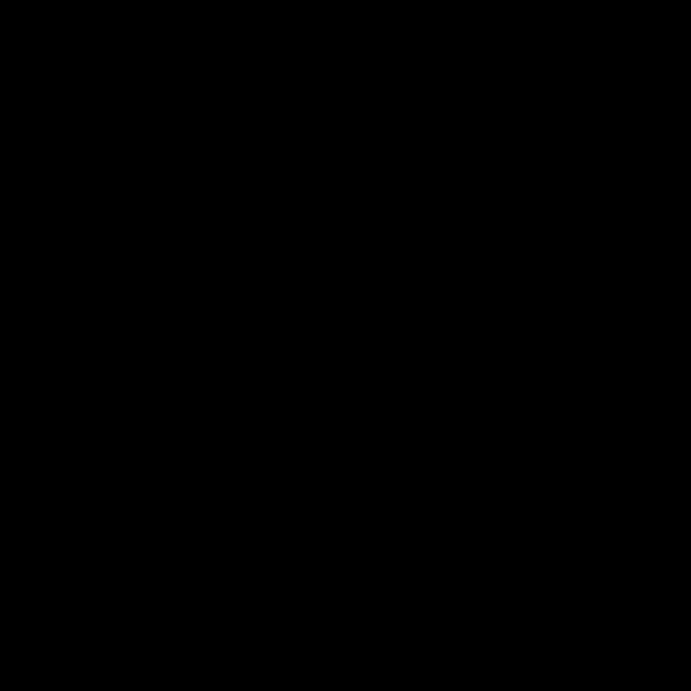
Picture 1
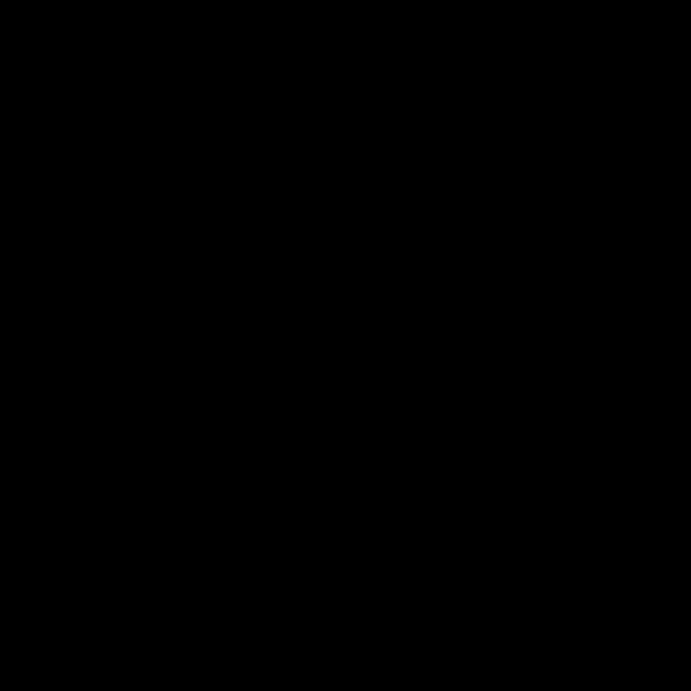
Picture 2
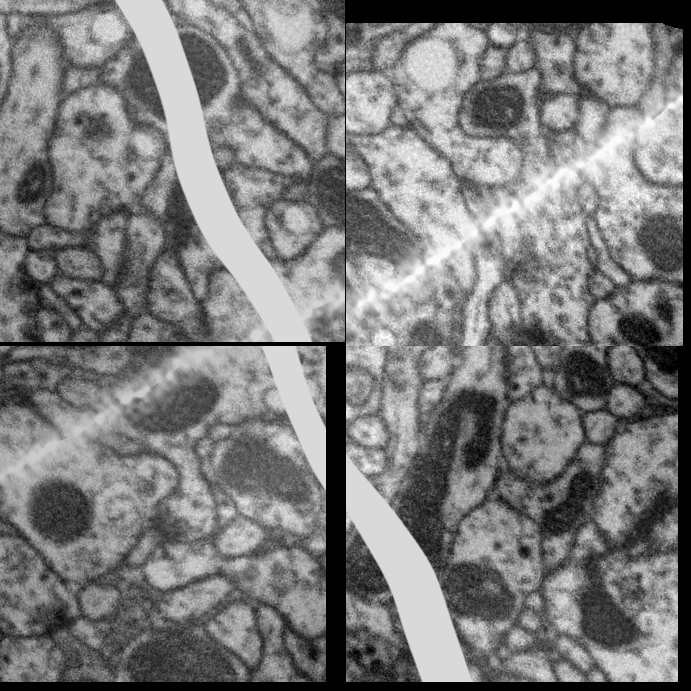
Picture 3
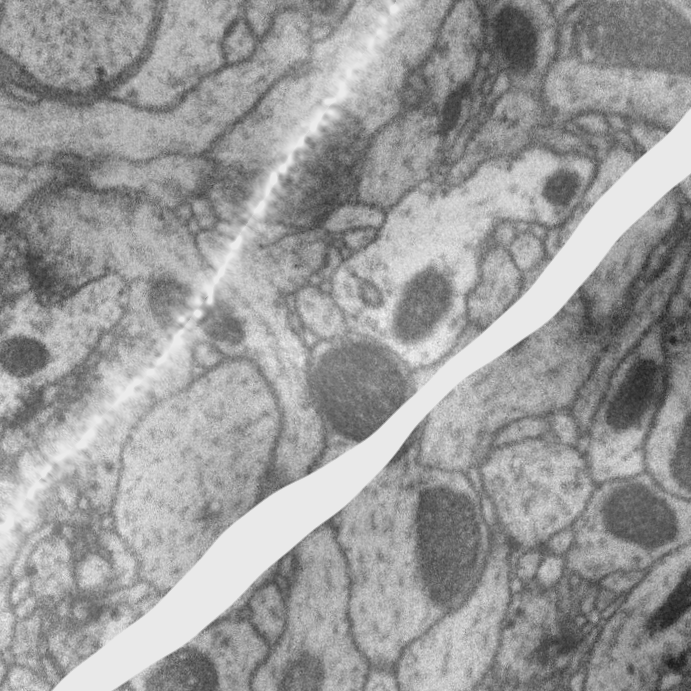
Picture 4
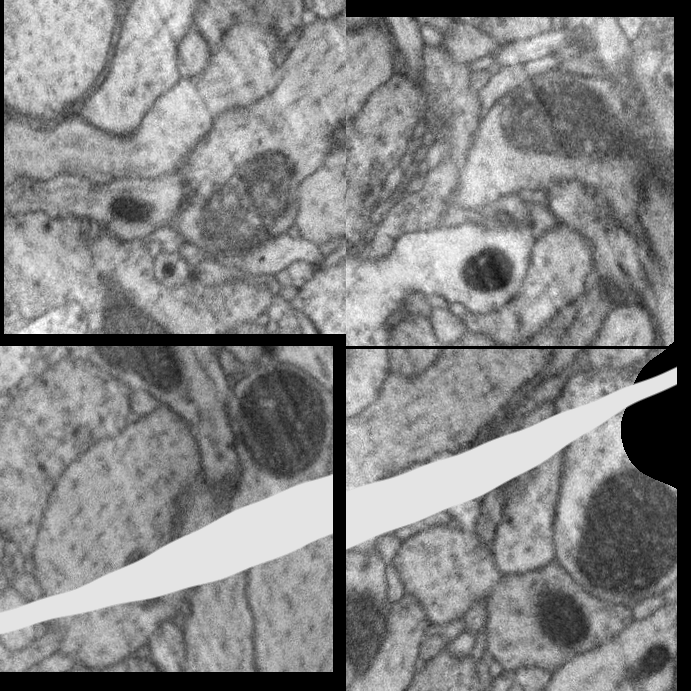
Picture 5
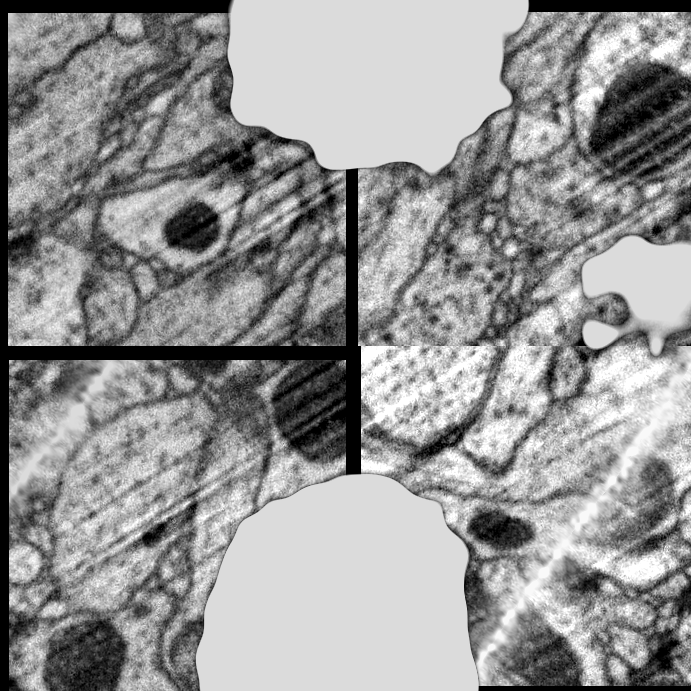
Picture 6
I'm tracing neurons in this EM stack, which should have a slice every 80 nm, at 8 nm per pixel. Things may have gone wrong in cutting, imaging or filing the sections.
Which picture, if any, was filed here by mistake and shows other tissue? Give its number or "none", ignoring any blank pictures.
3

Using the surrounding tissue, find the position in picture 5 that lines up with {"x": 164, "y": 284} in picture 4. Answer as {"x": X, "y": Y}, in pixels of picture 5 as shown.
{"x": 123, "y": 315}

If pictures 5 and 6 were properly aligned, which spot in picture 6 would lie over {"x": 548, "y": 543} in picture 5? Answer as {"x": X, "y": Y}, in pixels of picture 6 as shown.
{"x": 565, "y": 128}

